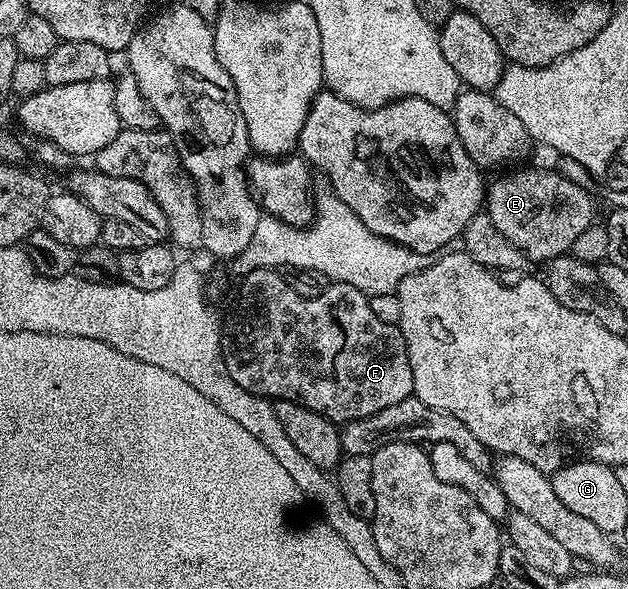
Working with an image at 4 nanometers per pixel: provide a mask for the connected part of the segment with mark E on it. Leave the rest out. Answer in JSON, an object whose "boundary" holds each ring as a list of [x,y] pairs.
{"boundary":[[[529,168],[526,172],[513,172],[510,176],[501,176],[497,181],[490,183],[487,188],[487,211],[489,220],[495,226],[495,230],[499,230],[499,234],[503,234],[503,238],[507,238],[507,242],[511,242],[515,246],[519,246],[519,250],[523,250],[530,261],[548,262],[556,258],[556,256],[566,255],[572,249],[575,238],[579,238],[579,234],[583,234],[583,230],[587,230],[587,226],[594,223],[593,216],[593,200],[589,197],[589,192],[585,188],[580,188],[573,180],[568,180],[561,172],[548,172],[545,168]]]}

